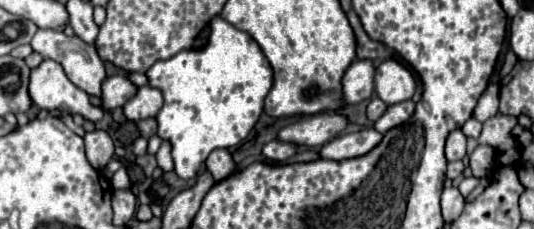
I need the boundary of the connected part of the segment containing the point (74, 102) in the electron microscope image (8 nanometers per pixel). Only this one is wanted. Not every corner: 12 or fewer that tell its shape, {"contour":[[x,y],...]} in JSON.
{"contour":[[54,60],[30,74],[30,98],[42,110],[102,120],[84,90]]}

